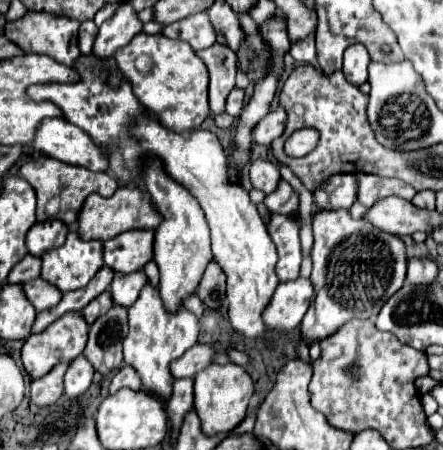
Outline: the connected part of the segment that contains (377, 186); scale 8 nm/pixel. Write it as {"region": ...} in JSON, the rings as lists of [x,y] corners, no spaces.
{"region":[[[356,174],[358,180],[358,202],[370,208],[376,200],[386,196],[400,196],[404,200],[412,200],[416,196],[416,190],[408,186],[402,180],[388,180],[372,174]]]}

